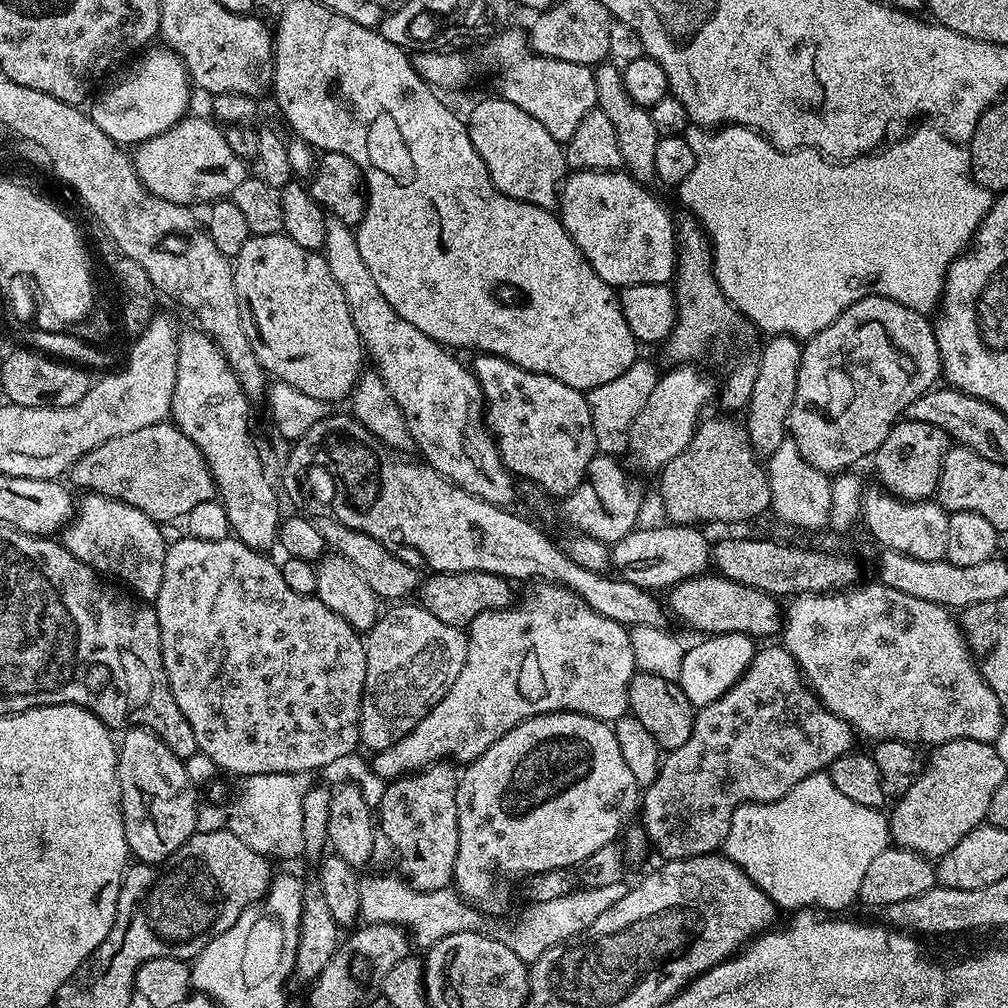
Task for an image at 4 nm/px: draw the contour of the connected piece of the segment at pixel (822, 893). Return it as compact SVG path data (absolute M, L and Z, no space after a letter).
M821 770L813 772L811 776L802 778L794 785L785 796L778 798L769 804L743 804L734 810L734 814L730 818L730 826L728 833L722 845L723 855L734 861L745 874L750 878L750 882L754 882L754 886L758 886L758 890L762 890L772 899L772 903L777 909L792 908L791 910L821 910L825 908L825 913L840 914L843 908L848 908L853 903L857 903L860 895L860 887L862 886L862 877L866 874L866 869L870 866L870 861L878 854L882 854L882 850L886 850L890 846L890 837L888 835L888 816L883 813L880 808L871 808L870 806L862 806L858 802L854 802L851 798L846 798L846 794L841 794L835 788L834 782L830 782L827 771Z

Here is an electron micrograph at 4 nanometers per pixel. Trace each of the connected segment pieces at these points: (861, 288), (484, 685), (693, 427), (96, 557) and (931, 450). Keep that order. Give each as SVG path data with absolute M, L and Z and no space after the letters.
M741 124L720 126L715 130L699 126L689 127L686 135L690 142L690 150L694 150L696 161L694 170L690 170L690 178L686 178L678 186L680 200L688 207L685 209L700 223L708 236L708 243L712 246L714 278L722 294L747 323L749 320L754 327L761 328L765 332L765 337L790 336L803 342L809 340L814 334L826 330L826 326L830 326L830 322L838 319L851 304L867 296L885 296L894 302L905 304L907 308L913 308L915 312L932 314L937 311L944 294L944 280L948 276L948 267L972 243L978 226L992 209L994 196L993 193L987 192L985 188L974 182L967 147L949 140L939 128L927 127L916 128L909 136L904 136L901 140L894 141L893 139L883 149L884 156L865 154L843 162L833 162L826 158L824 153L814 148L791 150L776 148L761 133L751 128L743 128Z
M536 582L529 588L532 589L521 604L519 601L510 608L483 612L474 618L466 632L468 649L462 674L458 674L446 698L442 698L410 734L371 757L374 774L391 782L431 764L477 760L498 738L510 734L514 726L535 716L545 716L547 712L577 712L605 722L615 722L629 715L628 691L638 671L629 629L610 618L602 618L602 614L592 610L578 594L559 584Z
M684 362L679 366L672 366L665 376L663 373L657 379L650 398L646 398L646 406L642 406L638 418L634 418L634 426L630 426L628 435L628 452L638 471L656 474L674 458L678 458L678 454L686 450L696 433L705 415L704 407L711 400L713 403L718 392L717 381L712 381L702 369L696 367L700 366Z
M90 492L81 495L81 497L81 500L79 497L78 503L75 505L72 519L63 529L62 543L64 548L70 550L70 554L74 554L74 558L95 568L97 573L109 572L110 575L117 576L122 583L129 584L129 586L124 586L131 589L141 601L155 601L158 590L162 586L162 570L166 562L166 539L164 540L163 534L160 533L161 525L142 510L121 500L115 500L97 492Z
M904 418L893 424L886 442L877 450L876 476L879 487L899 496L901 500L926 500L936 495L938 478L942 474L942 462L946 458L950 441L948 435L930 422L914 422Z

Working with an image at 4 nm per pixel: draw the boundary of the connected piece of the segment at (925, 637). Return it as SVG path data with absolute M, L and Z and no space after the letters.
M871 582L865 588L853 586L842 592L831 594L813 594L810 596L796 596L787 605L782 616L782 646L794 658L794 662L804 673L804 679L813 692L820 697L820 703L829 708L838 718L842 718L857 733L869 736L872 742L878 740L905 740L907 744L917 746L935 746L945 744L951 740L981 740L992 744L998 734L1006 727L1005 713L1000 711L1000 703L990 690L990 686L982 678L977 661L968 650L968 641L965 640L963 631L957 617L951 611L934 602L922 602L922 598L910 598L910 594L902 594L902 590L887 588L885 584Z

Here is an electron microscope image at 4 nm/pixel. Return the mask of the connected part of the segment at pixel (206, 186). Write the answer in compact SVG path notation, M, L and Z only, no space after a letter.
M185 115L183 120L170 126L170 130L135 145L132 156L132 164L136 168L138 178L146 186L146 190L150 190L158 198L166 198L166 202L185 206L204 203L207 205L209 202L231 197L232 192L238 190L239 184L247 180L250 175L249 165L242 158L238 158L234 150L230 150L221 125L215 119L207 120L204 116L192 115Z

